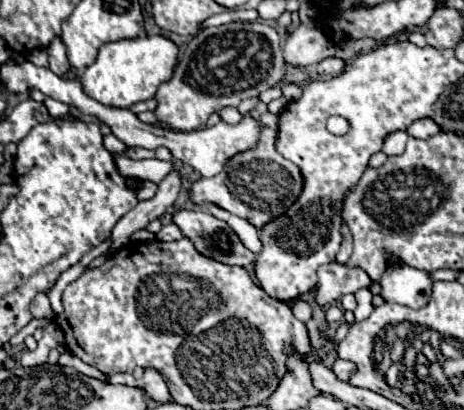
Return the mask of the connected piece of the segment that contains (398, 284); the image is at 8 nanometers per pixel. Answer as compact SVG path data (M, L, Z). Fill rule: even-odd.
M393 255L387 257L387 267L379 279L381 297L387 303L399 303L411 309L423 309L429 303L433 279L431 273L409 265L395 265Z

